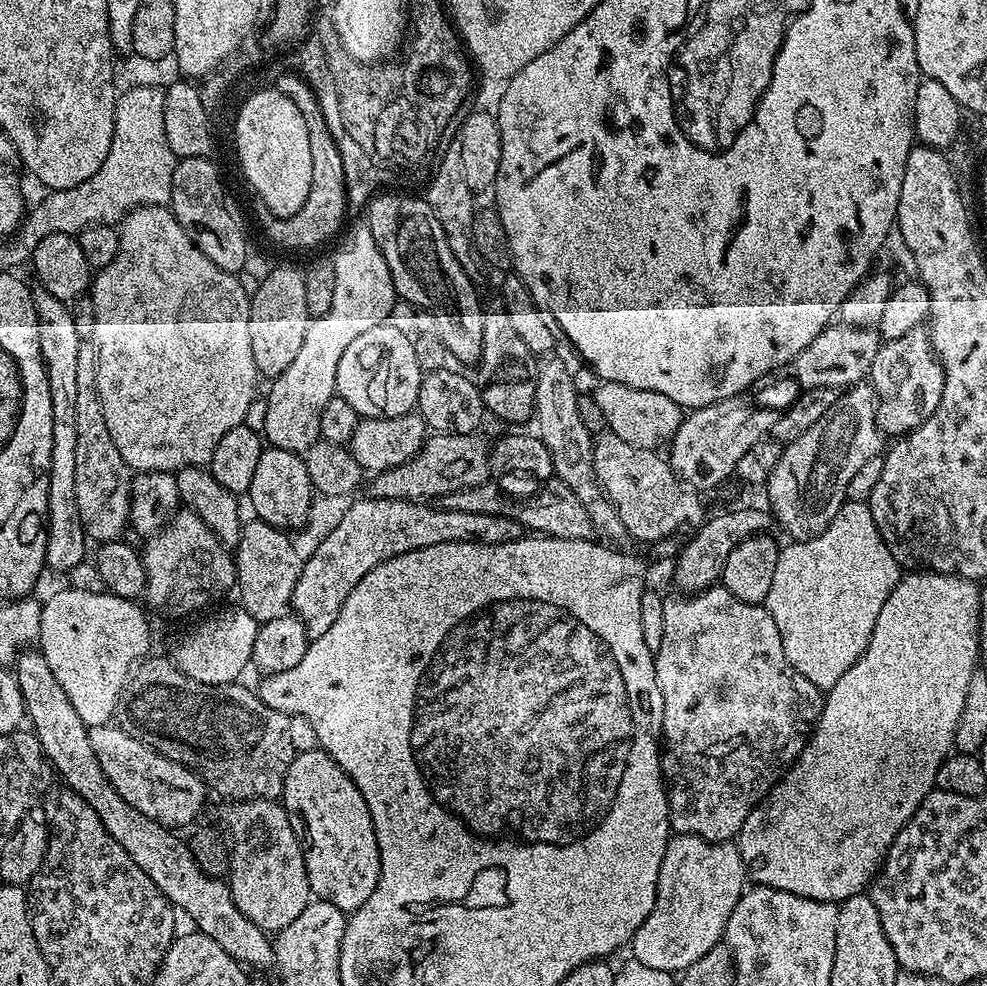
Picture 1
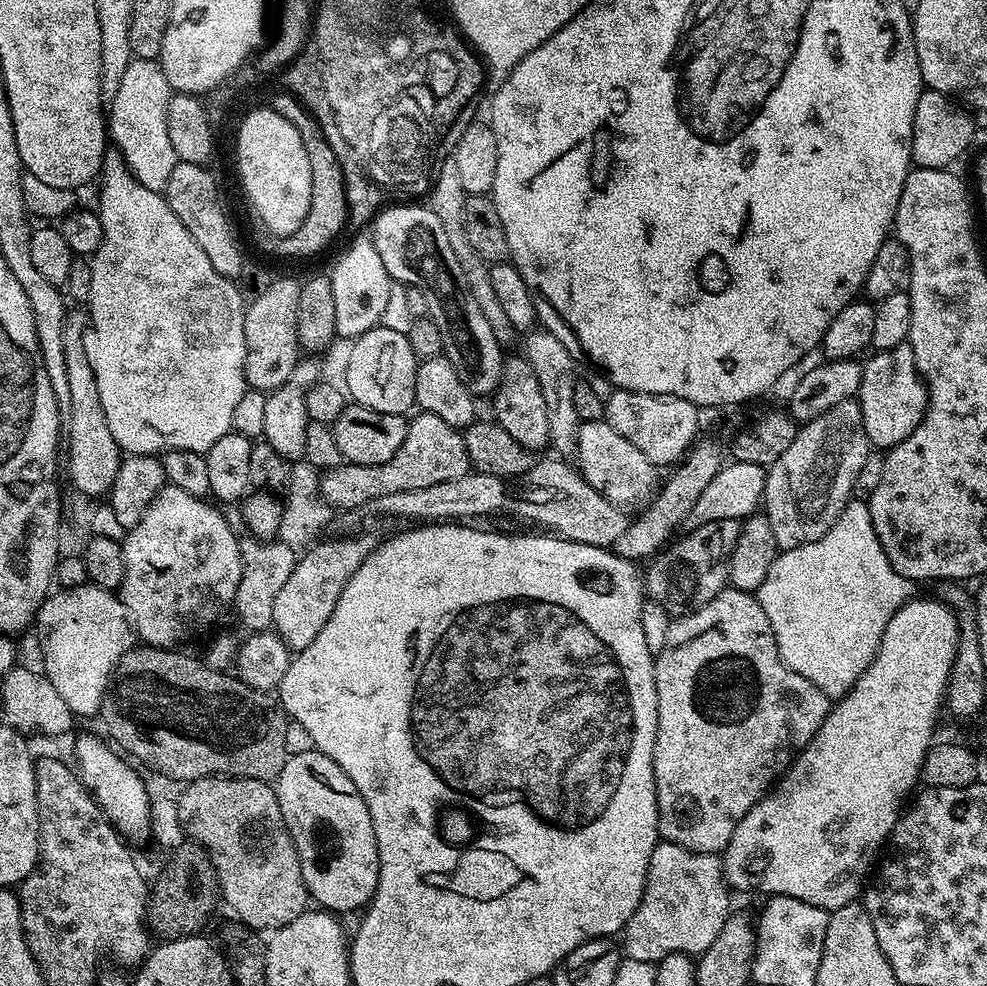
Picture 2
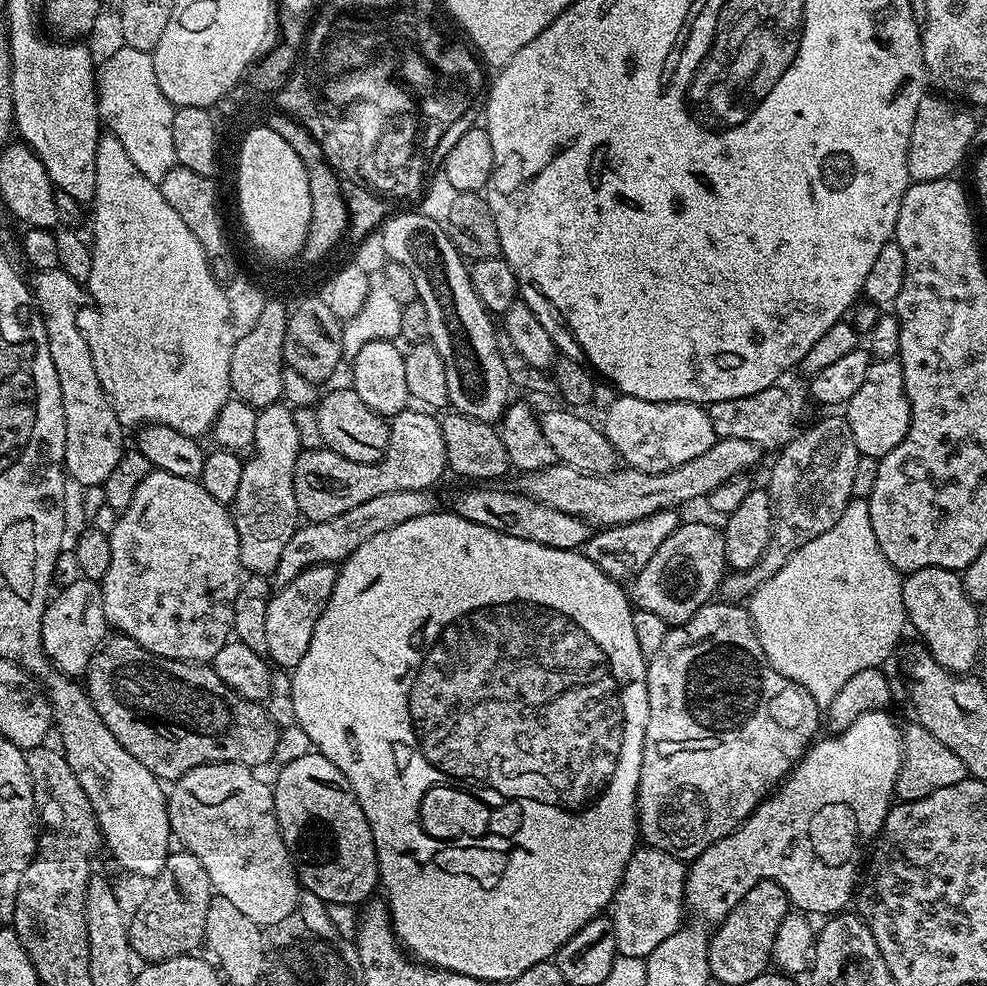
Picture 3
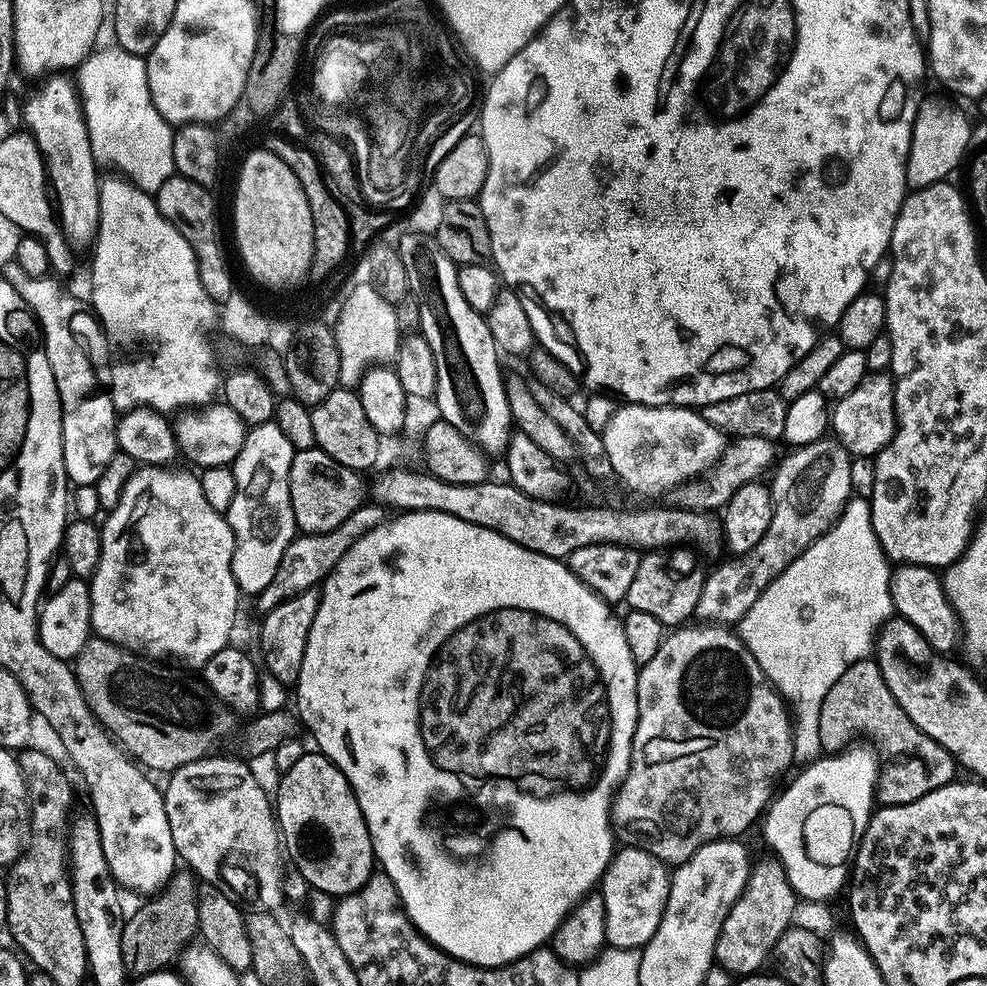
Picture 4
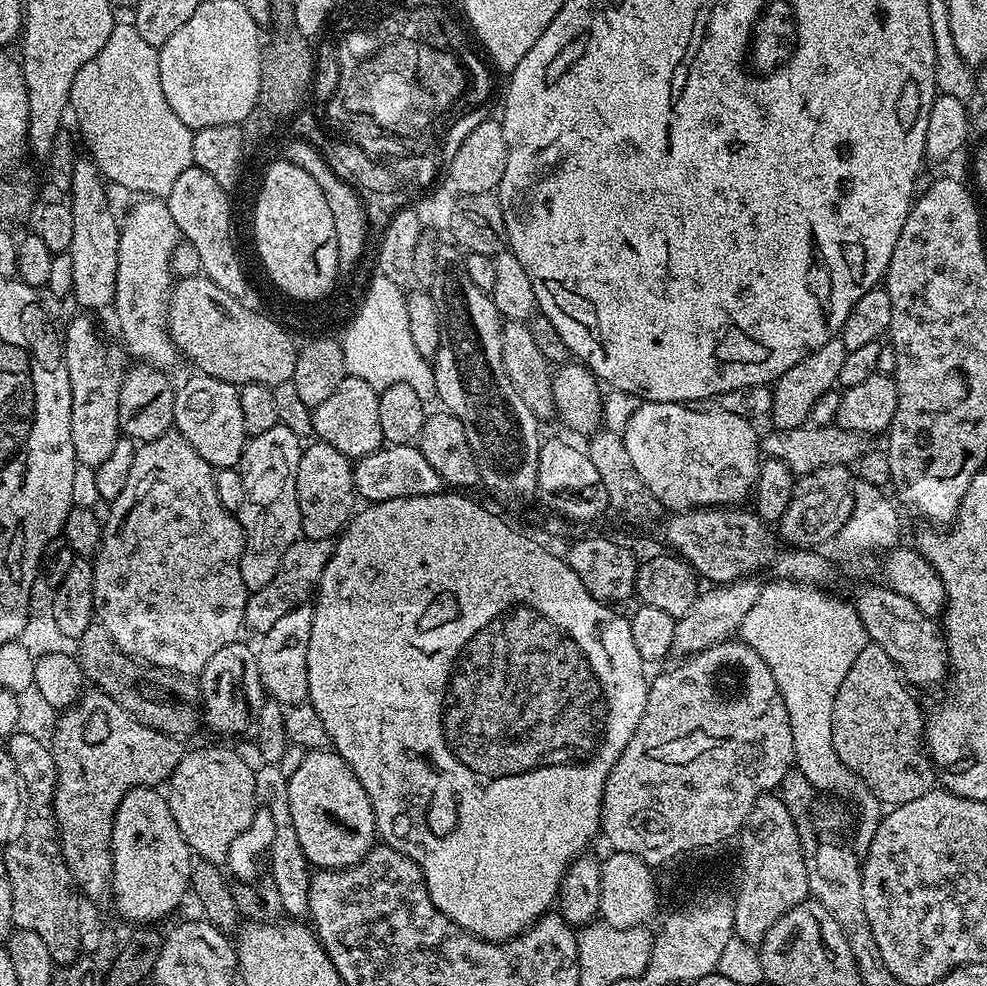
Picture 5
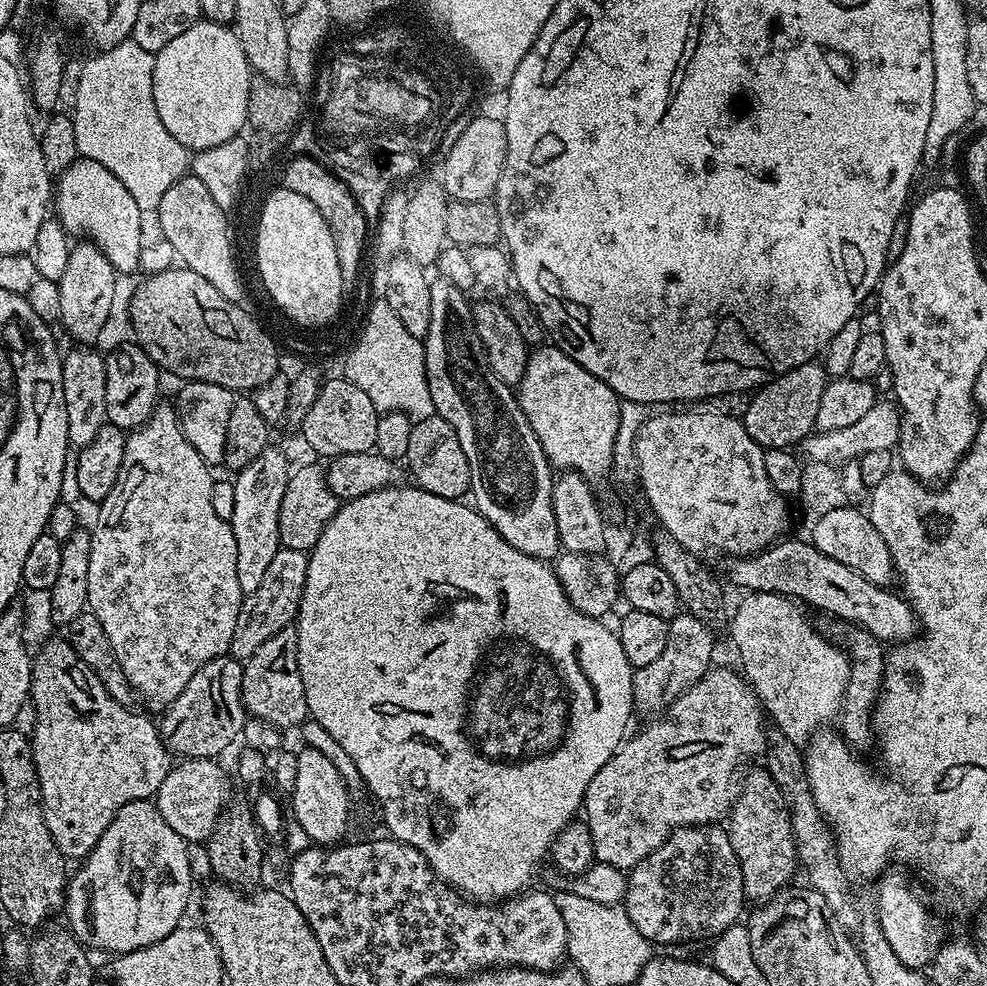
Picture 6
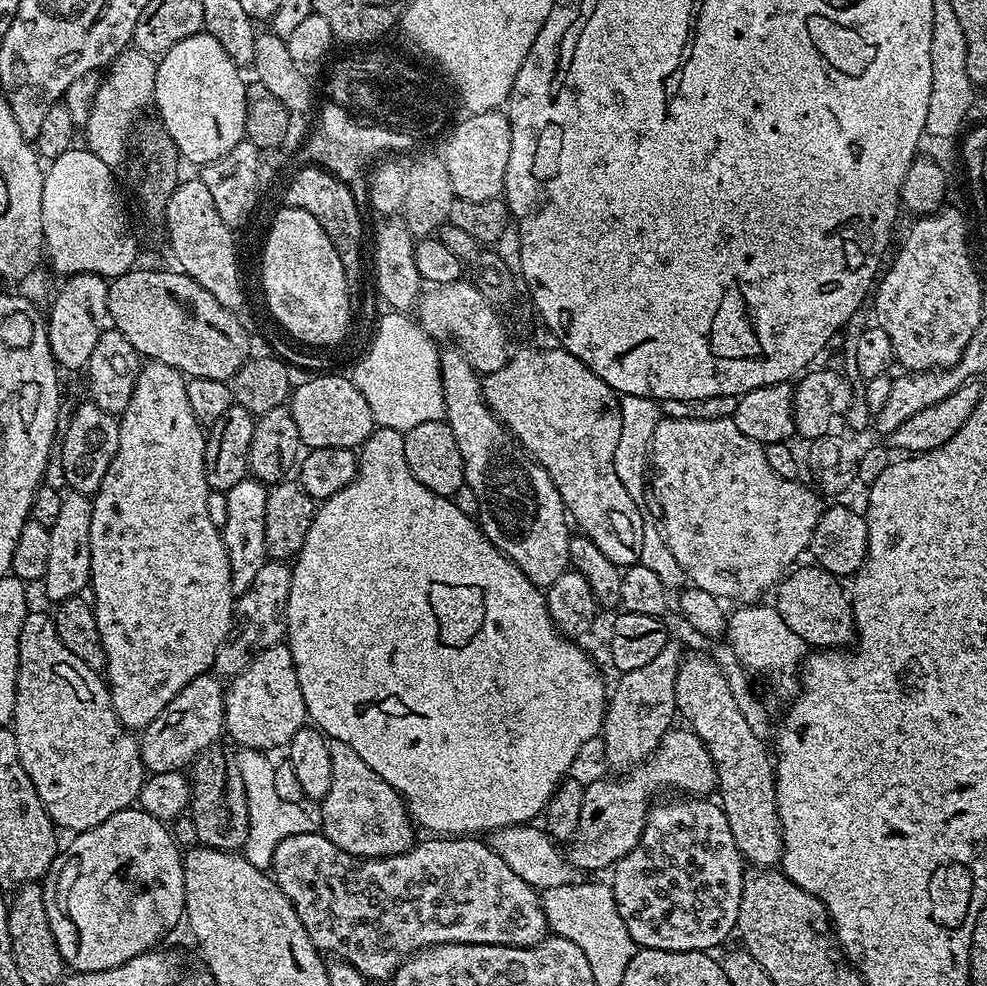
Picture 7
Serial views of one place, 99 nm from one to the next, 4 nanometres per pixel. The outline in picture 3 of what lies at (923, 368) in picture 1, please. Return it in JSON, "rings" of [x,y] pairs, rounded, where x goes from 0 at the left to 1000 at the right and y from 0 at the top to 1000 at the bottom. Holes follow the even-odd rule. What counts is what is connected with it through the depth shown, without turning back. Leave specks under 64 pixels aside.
{"rings":[[[911,364],[884,365],[881,375],[877,375],[877,384],[857,411],[857,425],[865,452],[872,462],[894,463],[902,460],[914,444],[918,444],[922,432],[922,408],[916,390],[916,380]]]}

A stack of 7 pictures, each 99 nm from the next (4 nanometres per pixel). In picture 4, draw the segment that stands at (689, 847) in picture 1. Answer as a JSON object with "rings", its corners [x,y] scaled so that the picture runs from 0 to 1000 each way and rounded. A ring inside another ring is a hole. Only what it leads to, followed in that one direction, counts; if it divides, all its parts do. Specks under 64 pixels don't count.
{"rings":[[[632,858],[621,867],[620,873],[612,884],[612,891],[606,904],[614,915],[615,956],[622,961],[651,962],[657,952],[667,943],[671,927],[675,923],[678,877],[655,862]]]}

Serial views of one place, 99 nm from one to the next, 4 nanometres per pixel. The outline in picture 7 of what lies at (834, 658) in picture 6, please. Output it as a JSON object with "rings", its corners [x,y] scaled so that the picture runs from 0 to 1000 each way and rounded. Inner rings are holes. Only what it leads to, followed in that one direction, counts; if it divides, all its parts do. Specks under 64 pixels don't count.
{"rings":[[[774,611],[765,613],[755,613],[745,618],[747,621],[737,626],[737,642],[736,650],[744,657],[748,669],[759,683],[767,686],[779,686],[788,697],[794,702],[805,703],[809,698],[809,678],[814,674],[817,668],[817,654],[813,647],[809,647],[809,643],[804,643],[804,639],[800,639],[800,635],[796,635],[796,631],[792,631],[792,627],[787,623],[785,616],[774,614]]]}

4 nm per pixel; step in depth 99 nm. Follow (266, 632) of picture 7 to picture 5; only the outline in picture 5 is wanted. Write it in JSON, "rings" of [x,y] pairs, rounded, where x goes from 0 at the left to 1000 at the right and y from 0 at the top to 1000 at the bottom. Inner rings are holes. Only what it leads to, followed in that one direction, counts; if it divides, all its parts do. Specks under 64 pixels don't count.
{"rings":[[[299,548],[294,558],[286,562],[282,582],[278,582],[278,586],[274,586],[265,598],[252,603],[247,620],[247,637],[266,643],[274,639],[274,635],[278,635],[278,631],[285,629],[289,623],[294,623],[294,619],[313,612],[324,594],[324,583],[330,570],[334,570],[337,555],[336,548]]]}

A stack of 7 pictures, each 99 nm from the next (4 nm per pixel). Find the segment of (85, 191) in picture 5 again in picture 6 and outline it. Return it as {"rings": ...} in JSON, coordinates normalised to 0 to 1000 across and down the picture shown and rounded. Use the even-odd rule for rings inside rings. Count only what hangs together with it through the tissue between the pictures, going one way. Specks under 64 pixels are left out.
{"rings":[[[92,245],[74,246],[70,254],[70,265],[60,285],[62,298],[62,318],[60,328],[77,344],[77,347],[93,345],[105,333],[113,307],[118,304],[118,284],[120,277],[113,271],[107,258]]]}

